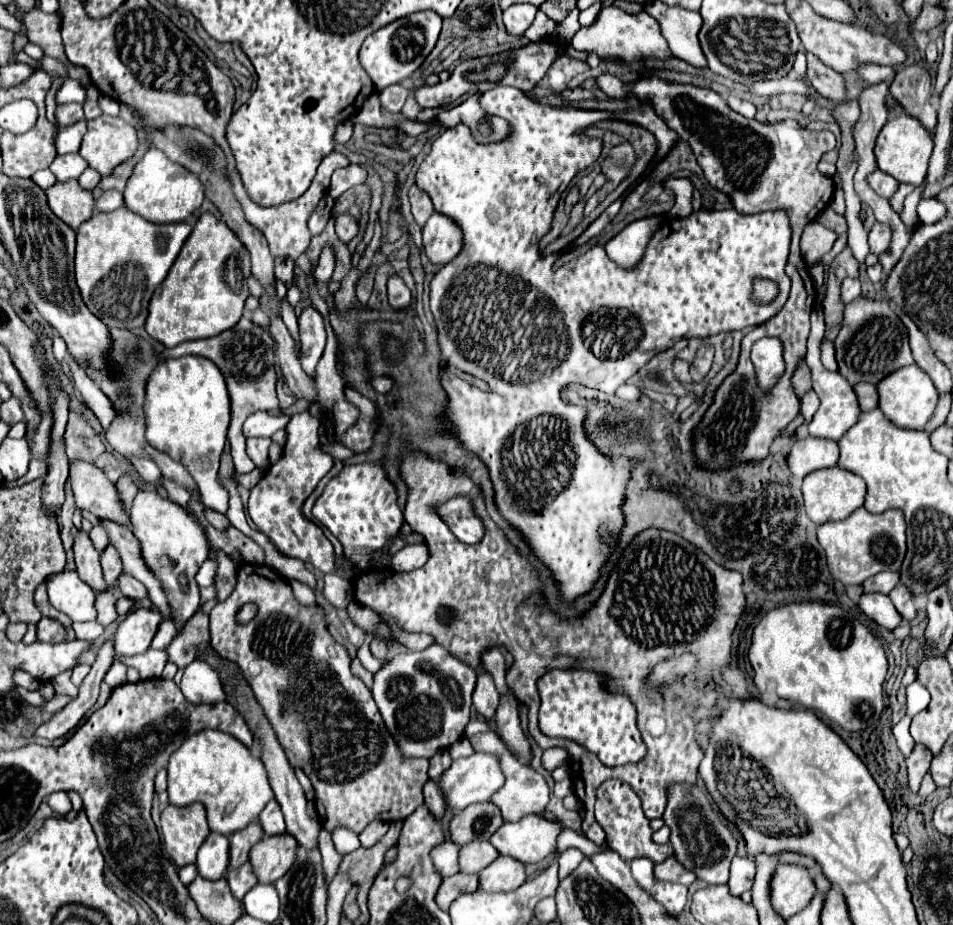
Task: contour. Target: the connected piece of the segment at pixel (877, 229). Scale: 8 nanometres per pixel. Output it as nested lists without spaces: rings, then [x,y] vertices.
[[[876,222],[872,226],[872,230],[870,230],[868,242],[870,242],[870,252],[874,252],[874,254],[880,254],[880,252],[888,250],[888,244],[890,244],[890,228],[886,224]]]

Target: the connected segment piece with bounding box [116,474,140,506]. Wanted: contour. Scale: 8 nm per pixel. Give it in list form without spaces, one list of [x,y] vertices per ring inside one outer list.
[[[128,474],[120,476],[120,480],[116,482],[116,486],[118,486],[120,498],[122,498],[122,502],[124,502],[126,506],[130,506],[130,502],[132,502],[134,496],[136,496],[136,492],[140,492],[140,486],[138,486],[138,484],[134,482],[134,478],[128,476]]]

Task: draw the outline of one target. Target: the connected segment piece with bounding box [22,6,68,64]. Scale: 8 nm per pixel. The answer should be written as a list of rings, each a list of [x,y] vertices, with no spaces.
[[[34,6],[32,10],[28,10],[24,14],[22,20],[24,20],[26,28],[28,28],[28,40],[32,44],[42,46],[46,56],[58,58],[58,60],[68,64],[68,60],[64,56],[62,38],[60,38],[60,18],[58,16],[46,14],[38,6]]]

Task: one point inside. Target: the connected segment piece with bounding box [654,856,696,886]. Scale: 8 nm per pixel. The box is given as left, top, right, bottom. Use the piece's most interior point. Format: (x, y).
(670, 871)

